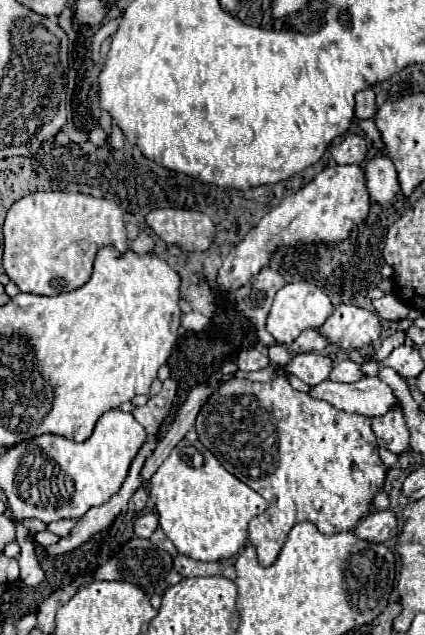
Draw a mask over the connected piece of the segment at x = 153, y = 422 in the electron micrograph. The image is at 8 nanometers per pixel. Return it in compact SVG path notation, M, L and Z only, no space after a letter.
M166 379L162 383L162 389L160 389L158 395L150 397L144 407L136 407L132 411L134 419L146 429L146 433L150 437L154 437L158 433L160 423L166 419L166 415L168 415L168 411L172 407L174 395L176 395L176 381L174 379Z

